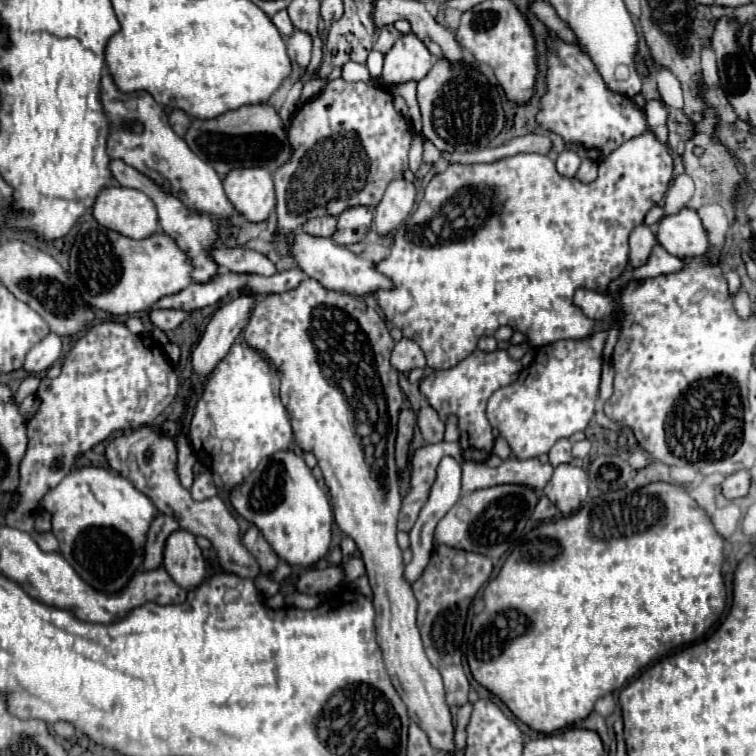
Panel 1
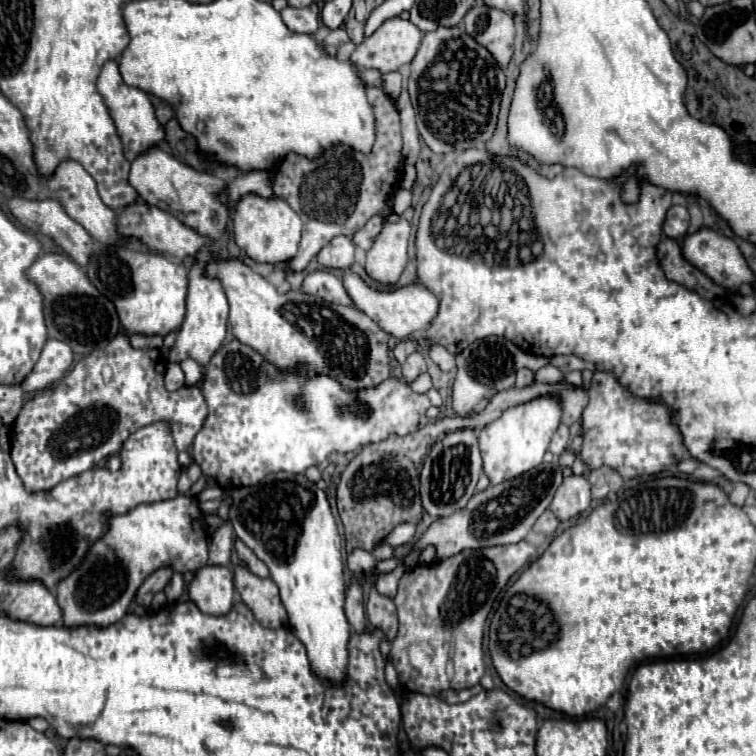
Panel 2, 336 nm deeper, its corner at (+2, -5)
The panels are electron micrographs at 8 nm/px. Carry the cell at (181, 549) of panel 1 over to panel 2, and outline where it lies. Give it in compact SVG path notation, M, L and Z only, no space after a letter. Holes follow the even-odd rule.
M203 566L193 572L189 582L189 598L205 614L227 614L235 600L233 572L229 566Z

